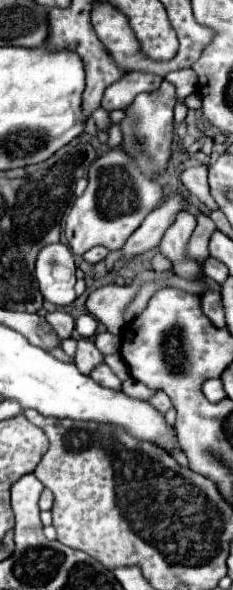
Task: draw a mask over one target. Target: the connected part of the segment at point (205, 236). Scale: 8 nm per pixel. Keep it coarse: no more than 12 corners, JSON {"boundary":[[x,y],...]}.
{"boundary":[[208,215],[186,245],[186,255],[200,267],[210,257],[208,243],[216,225]]}

